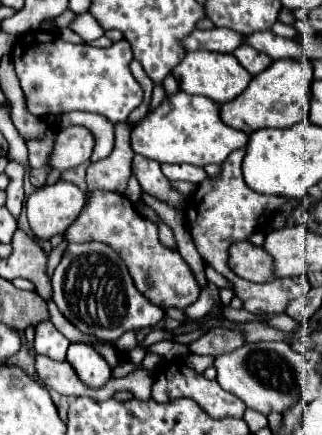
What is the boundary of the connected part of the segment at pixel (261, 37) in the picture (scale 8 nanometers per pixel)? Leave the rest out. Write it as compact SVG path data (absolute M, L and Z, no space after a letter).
M272 31L252 33L252 35L244 37L244 43L250 47L252 47L252 41L254 41L254 49L266 53L273 60L282 58L301 59L304 57L296 40L276 36Z

